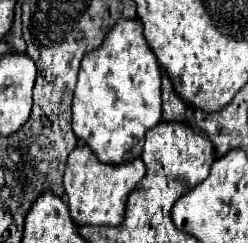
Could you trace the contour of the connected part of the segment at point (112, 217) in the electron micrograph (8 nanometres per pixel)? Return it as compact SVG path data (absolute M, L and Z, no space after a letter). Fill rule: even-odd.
M79 144L67 160L65 168L65 194L71 218L77 226L119 226L125 220L125 204L127 196L135 190L139 180L145 176L145 164L141 158L133 162L125 162L119 166L103 164L97 160L97 156L91 152L87 144Z

